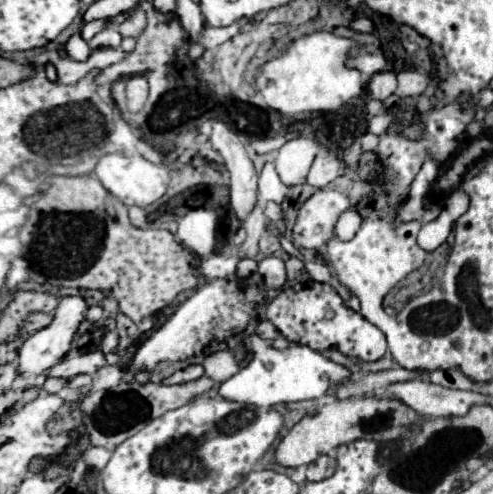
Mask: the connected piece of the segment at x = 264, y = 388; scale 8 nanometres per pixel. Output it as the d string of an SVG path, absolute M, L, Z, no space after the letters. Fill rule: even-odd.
M251 334L249 340L257 340L253 344L253 360L247 368L241 368L239 374L233 378L225 380L219 388L219 396L233 400L233 402L247 402L255 404L261 408L271 408L275 404L289 404L289 402L299 402L299 400L315 400L325 396L327 388L335 382L343 382L351 378L351 370L325 358L323 354L307 348L293 344L285 350L273 348L265 344L263 338L257 334Z

